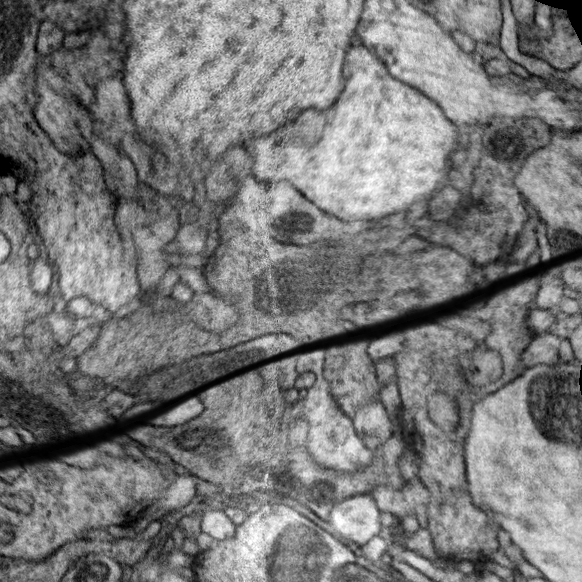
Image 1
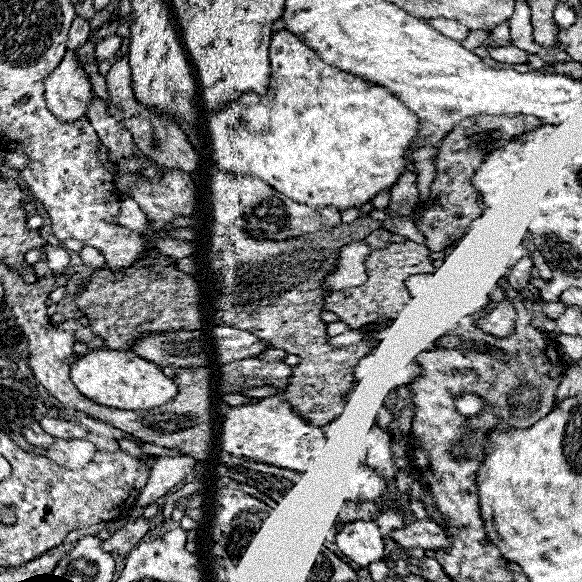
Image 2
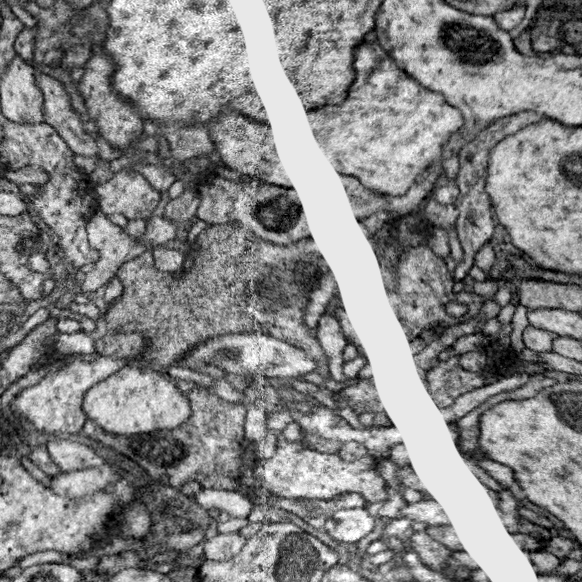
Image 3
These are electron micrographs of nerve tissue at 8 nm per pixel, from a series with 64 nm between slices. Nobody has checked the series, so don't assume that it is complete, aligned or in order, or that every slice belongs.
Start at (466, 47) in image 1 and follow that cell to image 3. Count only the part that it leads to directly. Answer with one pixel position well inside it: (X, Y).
(508, 20)

